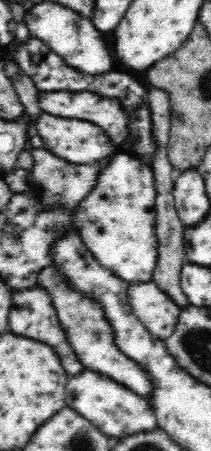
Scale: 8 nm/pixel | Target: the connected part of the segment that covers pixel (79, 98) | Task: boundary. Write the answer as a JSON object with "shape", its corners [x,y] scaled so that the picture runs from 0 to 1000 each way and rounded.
{"shape":[[[180,202],[180,233],[209,251],[265,255],[265,259],[332,259],[332,264],[389,264],[436,268],[474,277],[521,308],[569,322],[578,330],[602,322],[616,304],[607,264],[578,242],[578,233],[540,220],[474,215],[455,206],[370,202],[256,202],[256,206],[199,206]]]}

